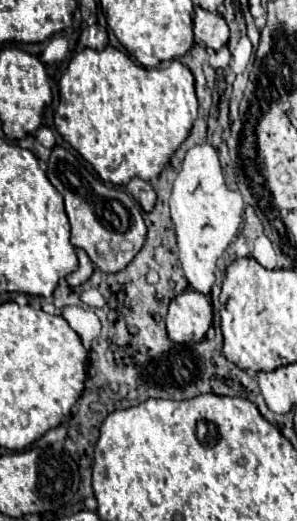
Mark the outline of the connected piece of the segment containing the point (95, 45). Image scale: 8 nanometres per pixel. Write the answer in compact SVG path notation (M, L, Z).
M99 24L89 26L82 31L79 43L86 48L98 51L103 50L108 44L106 28Z

